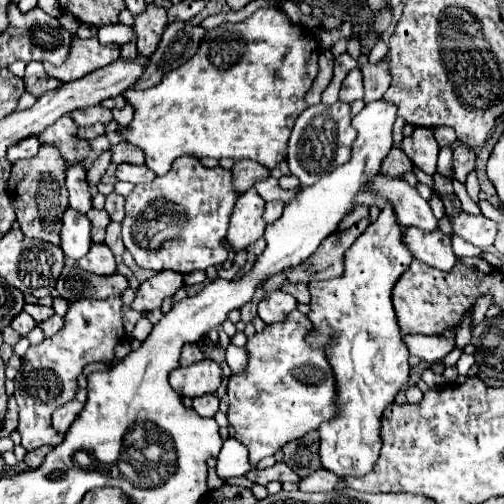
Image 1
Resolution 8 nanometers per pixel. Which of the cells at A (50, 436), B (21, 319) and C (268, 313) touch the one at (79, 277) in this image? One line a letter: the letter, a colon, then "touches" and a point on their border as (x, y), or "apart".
A: touches (95, 299)
B: apart
C: apart

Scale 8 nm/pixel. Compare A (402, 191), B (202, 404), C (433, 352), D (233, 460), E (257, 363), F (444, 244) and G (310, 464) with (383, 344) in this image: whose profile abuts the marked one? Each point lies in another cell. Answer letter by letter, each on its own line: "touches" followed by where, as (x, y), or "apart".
A: touches (394, 215)
B: apart
C: touches (406, 345)
D: apart
E: touches (329, 366)
F: touches (404, 244)
G: touches (319, 449)

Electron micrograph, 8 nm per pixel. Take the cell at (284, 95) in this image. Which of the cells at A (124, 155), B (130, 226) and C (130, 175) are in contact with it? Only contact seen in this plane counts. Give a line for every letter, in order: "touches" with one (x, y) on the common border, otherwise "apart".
A: touches (137, 148)
B: touches (174, 160)
C: touches (150, 169)

